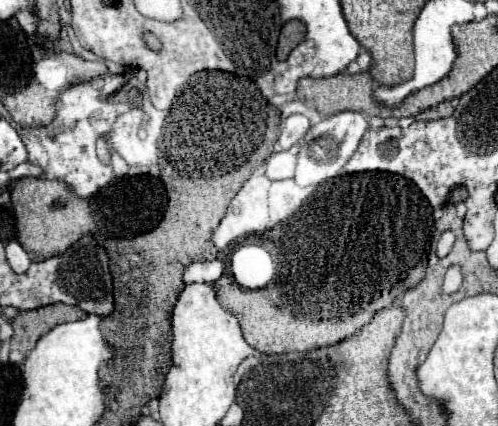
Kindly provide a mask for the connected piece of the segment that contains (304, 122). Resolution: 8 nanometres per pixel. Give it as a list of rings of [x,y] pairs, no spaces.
[[[302,114],[288,116],[280,128],[280,138],[278,138],[280,148],[288,150],[294,144],[298,144],[298,140],[308,132],[308,128],[310,128],[310,120],[306,116],[302,116]]]

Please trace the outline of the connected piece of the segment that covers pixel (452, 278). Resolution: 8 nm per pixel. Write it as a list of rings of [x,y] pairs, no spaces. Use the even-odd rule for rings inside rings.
[[[452,266],[452,268],[448,268],[446,278],[444,278],[444,290],[446,290],[448,294],[452,294],[452,292],[456,292],[460,286],[462,286],[460,266]]]

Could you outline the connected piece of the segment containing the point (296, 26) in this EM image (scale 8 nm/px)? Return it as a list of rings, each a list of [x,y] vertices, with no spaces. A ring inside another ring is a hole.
[[[290,20],[284,24],[278,38],[278,58],[286,60],[288,54],[306,38],[306,26],[298,20]]]

